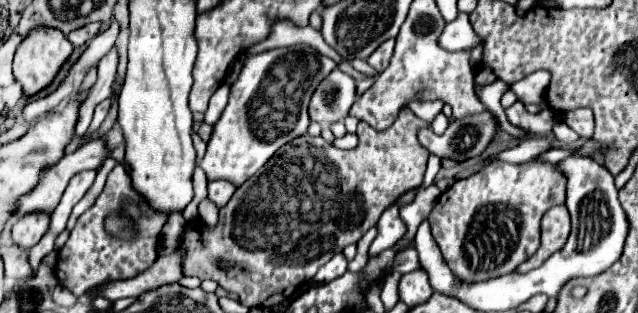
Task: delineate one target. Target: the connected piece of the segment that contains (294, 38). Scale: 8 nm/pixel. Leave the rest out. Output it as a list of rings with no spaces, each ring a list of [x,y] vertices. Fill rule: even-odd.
[[[278,18],[278,20],[274,20],[272,26],[270,26],[268,38],[262,40],[262,42],[258,42],[258,44],[254,44],[254,46],[248,48],[244,54],[246,54],[246,56],[252,56],[252,54],[258,54],[258,52],[264,52],[264,50],[272,50],[272,48],[278,48],[278,46],[294,46],[294,44],[312,46],[312,48],[316,48],[320,54],[332,58],[338,66],[340,66],[340,64],[346,64],[346,62],[342,60],[342,56],[340,56],[334,48],[330,48],[330,46],[324,42],[320,30],[314,30],[312,26],[304,26],[304,28],[302,28],[302,26],[296,26],[296,24],[294,24],[292,20],[288,20],[288,18]]]

